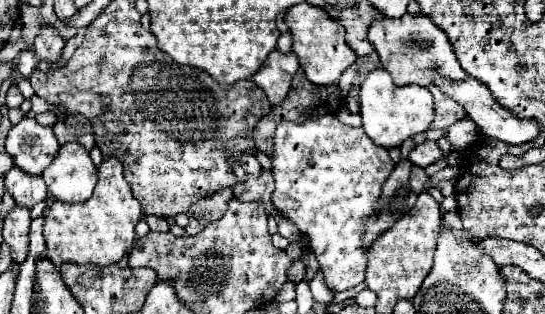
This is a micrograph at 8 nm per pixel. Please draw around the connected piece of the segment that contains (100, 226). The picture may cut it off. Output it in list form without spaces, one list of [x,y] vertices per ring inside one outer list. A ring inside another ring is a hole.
[[[105,160],[99,166],[99,180],[93,196],[77,206],[69,206],[63,202],[53,202],[45,216],[43,236],[47,242],[45,256],[55,264],[73,262],[73,264],[95,264],[95,266],[111,266],[117,264],[135,242],[135,224],[141,220],[139,200],[133,198],[131,188],[125,180],[123,168],[117,160]]]

